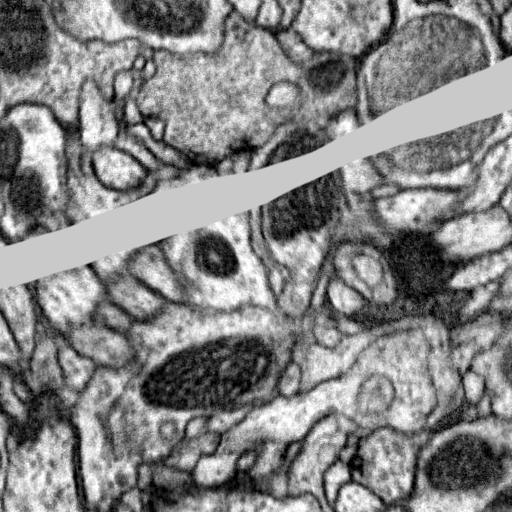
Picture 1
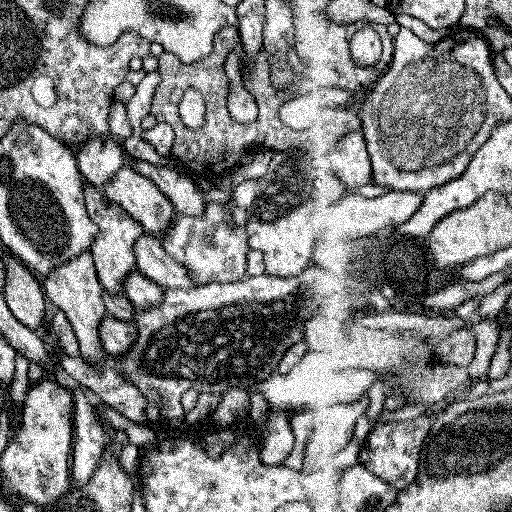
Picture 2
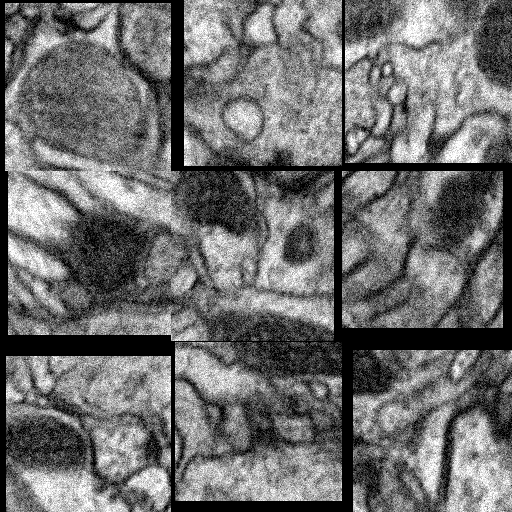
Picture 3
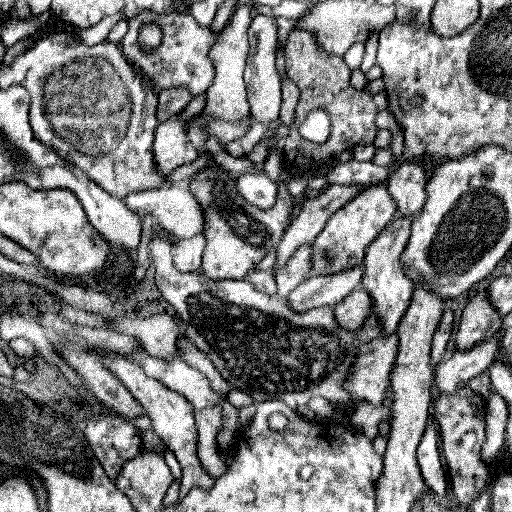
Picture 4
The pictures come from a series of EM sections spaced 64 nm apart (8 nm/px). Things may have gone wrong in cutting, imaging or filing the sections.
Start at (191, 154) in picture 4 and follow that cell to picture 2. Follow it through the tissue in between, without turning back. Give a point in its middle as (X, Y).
(350, 160)

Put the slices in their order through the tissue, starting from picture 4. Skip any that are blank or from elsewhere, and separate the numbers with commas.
4, 2, 3, 1

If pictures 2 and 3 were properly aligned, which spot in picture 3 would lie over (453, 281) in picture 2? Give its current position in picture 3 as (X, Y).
(70, 277)

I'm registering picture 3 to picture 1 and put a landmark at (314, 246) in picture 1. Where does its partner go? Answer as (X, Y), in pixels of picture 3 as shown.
(207, 238)

